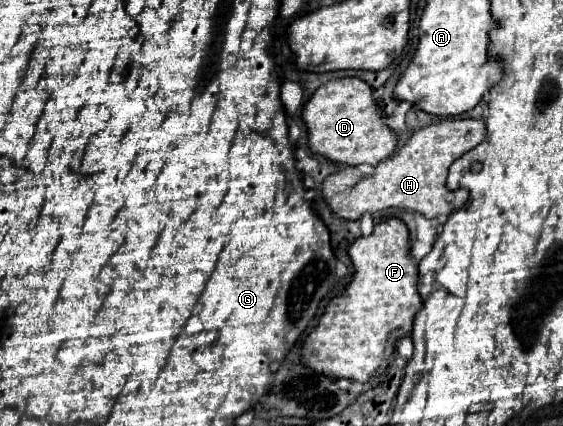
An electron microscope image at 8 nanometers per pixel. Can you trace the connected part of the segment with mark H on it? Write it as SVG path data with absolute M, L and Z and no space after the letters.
M443 119L439 123L427 125L415 131L409 137L409 141L399 151L393 153L393 157L387 157L379 165L341 167L333 175L329 175L323 183L323 197L331 205L331 209L343 219L359 219L365 213L375 213L389 207L411 209L429 219L439 217L439 215L451 215L453 211L461 209L467 203L467 191L449 191L445 185L447 171L455 159L459 159L463 153L477 147L485 139L485 133L487 133L487 125L483 119Z

